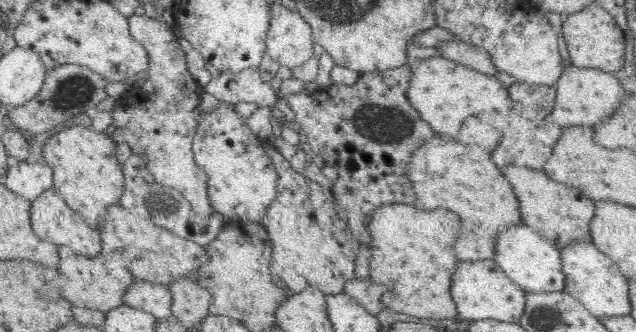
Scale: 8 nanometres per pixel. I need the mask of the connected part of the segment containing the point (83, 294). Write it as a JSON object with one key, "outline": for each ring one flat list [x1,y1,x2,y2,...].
{"outline":[[62,245,59,248,59,273,62,283,60,283,61,293,64,295,64,299,68,299,73,306,87,308,89,311,99,310,106,313,107,311,114,309,118,306,124,305,124,295,126,289,131,285,126,285,125,282,115,277,111,269,108,269,98,254,95,258,85,259,83,256,70,251,66,245]]}

